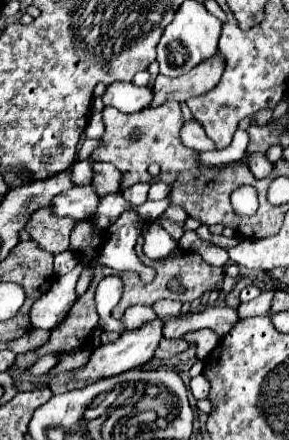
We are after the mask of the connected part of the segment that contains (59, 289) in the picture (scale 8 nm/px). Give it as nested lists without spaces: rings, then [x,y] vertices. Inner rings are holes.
[[[82,256],[76,268],[64,276],[58,276],[48,292],[44,292],[32,306],[30,306],[30,322],[32,328],[44,328],[54,330],[58,324],[66,320],[66,314],[76,302],[76,282],[82,274],[82,270],[90,264],[88,256]]]

